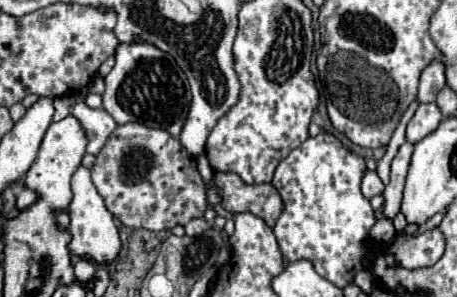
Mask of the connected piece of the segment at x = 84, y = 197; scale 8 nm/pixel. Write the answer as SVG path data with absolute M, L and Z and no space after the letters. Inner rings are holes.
M83 164L77 168L77 172L73 174L71 180L73 186L73 200L69 204L69 234L71 234L71 242L69 242L69 252L73 252L73 256L81 256L81 254L91 254L91 258L95 260L95 266L99 264L111 264L115 262L115 258L121 252L121 238L119 238L119 230L113 222L111 212L105 208L103 198L99 196L93 180L91 180L91 170L85 168Z

